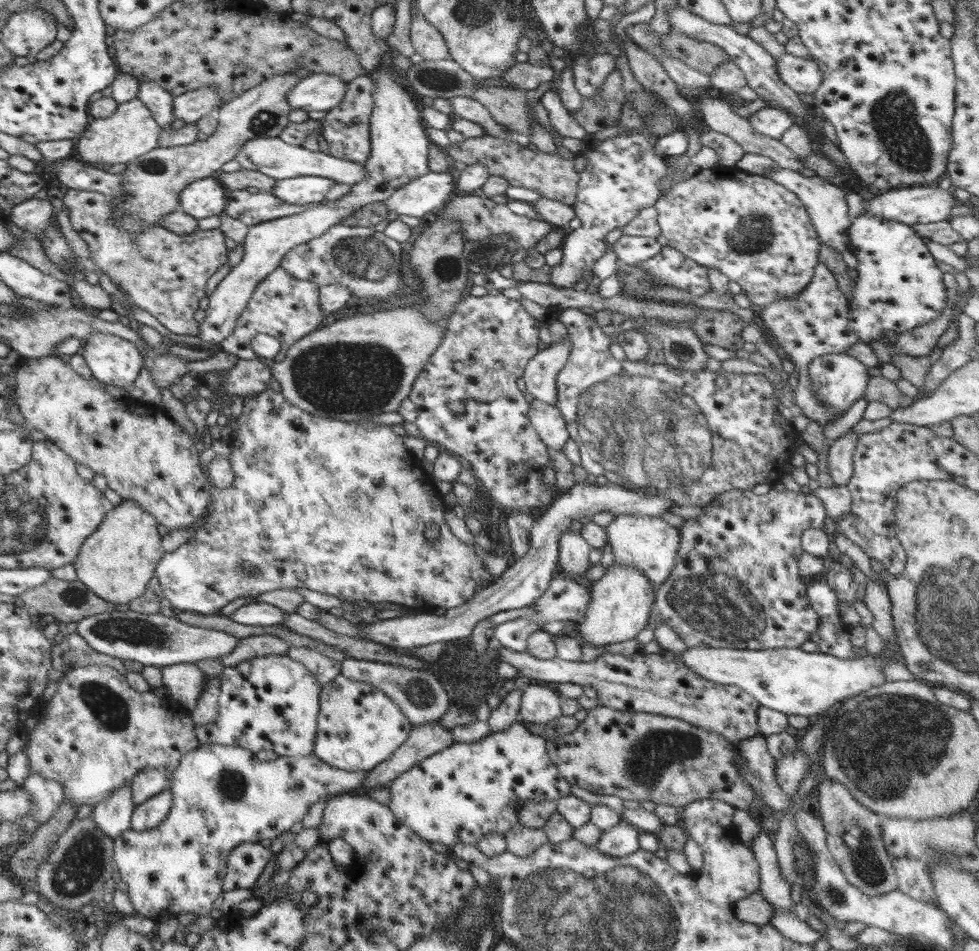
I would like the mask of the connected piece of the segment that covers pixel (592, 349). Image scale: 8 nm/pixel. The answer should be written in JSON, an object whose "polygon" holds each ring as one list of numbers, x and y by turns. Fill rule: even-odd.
{"polygon":[[568,308,558,313,558,320,566,326,567,338,572,342,570,355,566,359,566,364,558,373,556,378,556,389,558,389,558,402,556,406,566,422,569,437,580,444,580,436,576,430,576,404,578,404,578,396,588,390,588,386,596,384,596,382,604,382,606,378,610,378,612,374,622,374,624,372,624,364,628,360,616,360,609,351,611,344,610,337,604,333,602,327,598,326,593,316,584,314,580,309]]}

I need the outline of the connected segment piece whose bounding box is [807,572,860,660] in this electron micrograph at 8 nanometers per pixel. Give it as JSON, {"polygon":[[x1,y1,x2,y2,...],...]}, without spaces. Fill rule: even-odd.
{"polygon":[[825,572,814,576,807,585,808,601,818,613,818,632,810,640,818,645,817,653,836,656,841,660,857,660,852,651,850,629,838,614,840,599,825,578]]}

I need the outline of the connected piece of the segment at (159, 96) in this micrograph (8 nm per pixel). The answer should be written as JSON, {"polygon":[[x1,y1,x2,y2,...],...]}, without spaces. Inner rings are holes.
{"polygon":[[137,76,138,96,142,104,152,112,154,120,161,129,173,129,174,121,174,96,156,84,152,79]]}

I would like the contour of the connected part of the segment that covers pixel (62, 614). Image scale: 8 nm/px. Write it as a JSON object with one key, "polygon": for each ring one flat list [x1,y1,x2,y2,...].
{"polygon":[[50,577,44,584,37,587,28,589,25,593,20,594,20,600,24,602,25,607,32,607,39,612,39,619,44,615,53,616,56,622,78,622,86,617,91,617,103,612,116,611,116,605,102,600,99,596,96,596,94,592,87,590,86,586,79,580,74,582,68,582,66,580,60,580,58,578]]}

